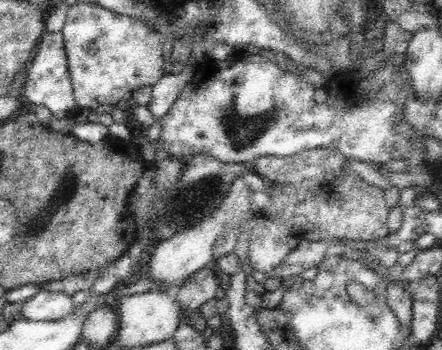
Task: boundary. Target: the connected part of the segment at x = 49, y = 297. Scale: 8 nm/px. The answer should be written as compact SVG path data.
M39 290L23 302L20 312L25 319L32 321L58 321L73 313L74 307L67 294Z

